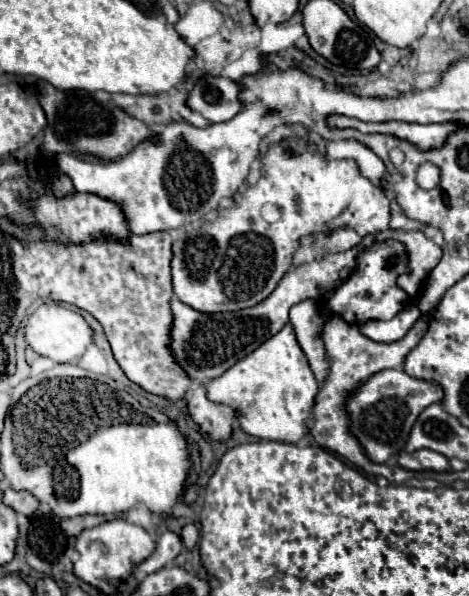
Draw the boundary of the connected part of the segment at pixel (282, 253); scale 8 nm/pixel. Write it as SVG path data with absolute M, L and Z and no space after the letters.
M289 136L261 154L261 168L263 176L249 186L233 206L221 208L219 216L211 222L187 228L179 240L173 242L173 292L183 304L197 312L235 312L263 302L291 268L291 256L299 248L301 236L339 226L351 226L361 236L389 228L391 202L387 192L383 186L375 186L361 176L355 160L329 160L327 152L321 152L315 142Z

